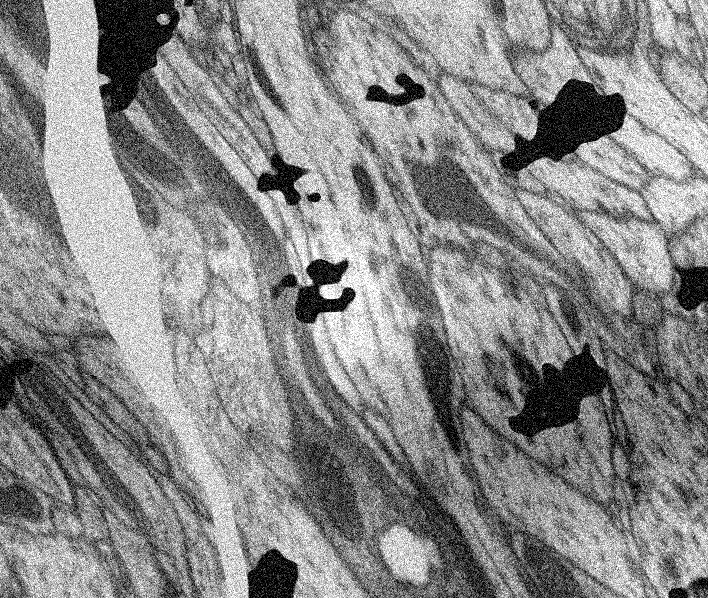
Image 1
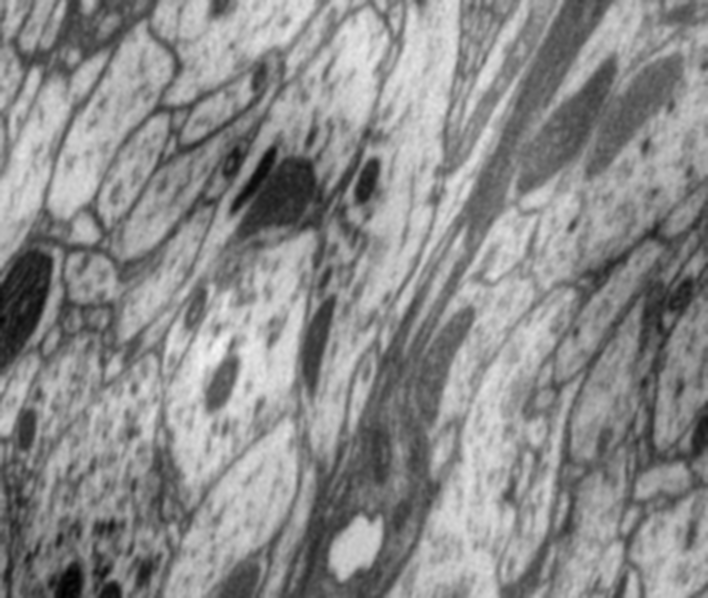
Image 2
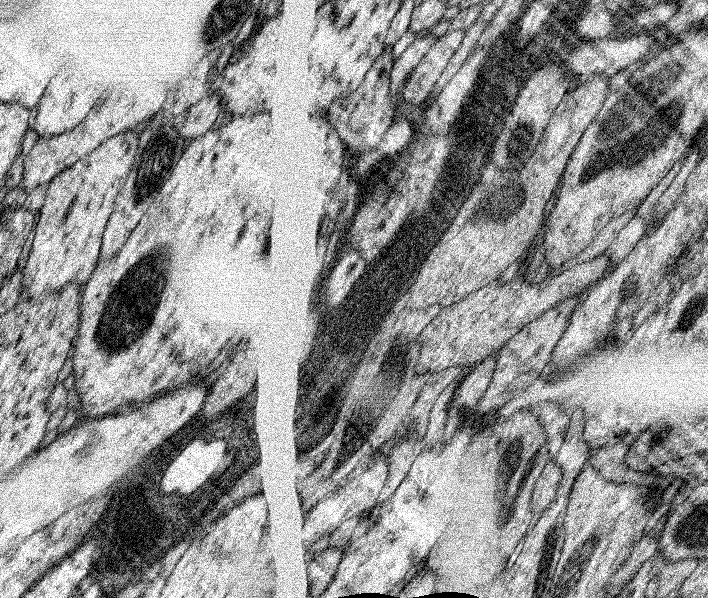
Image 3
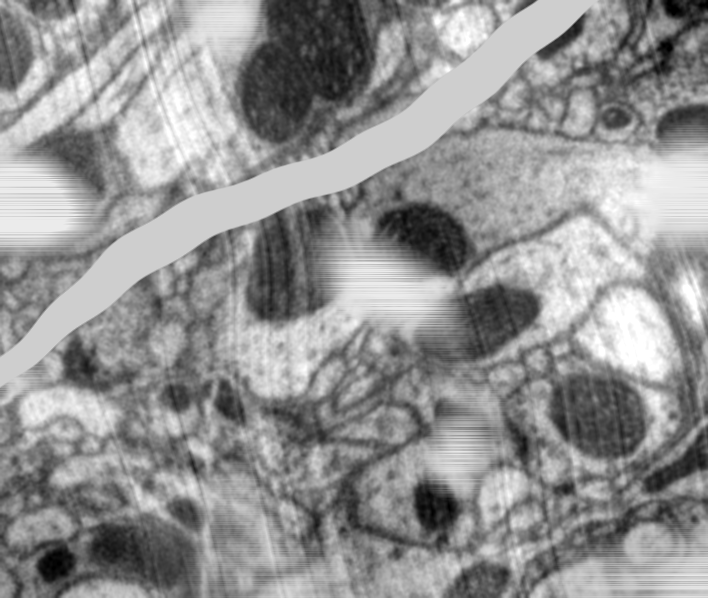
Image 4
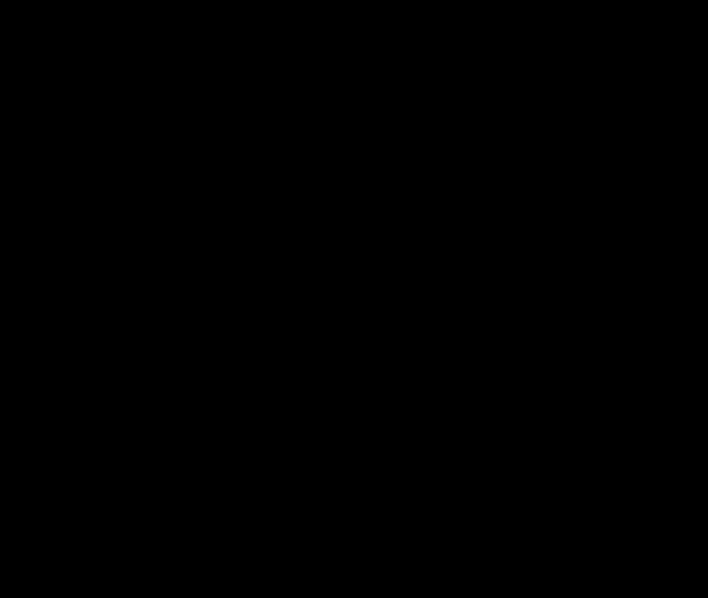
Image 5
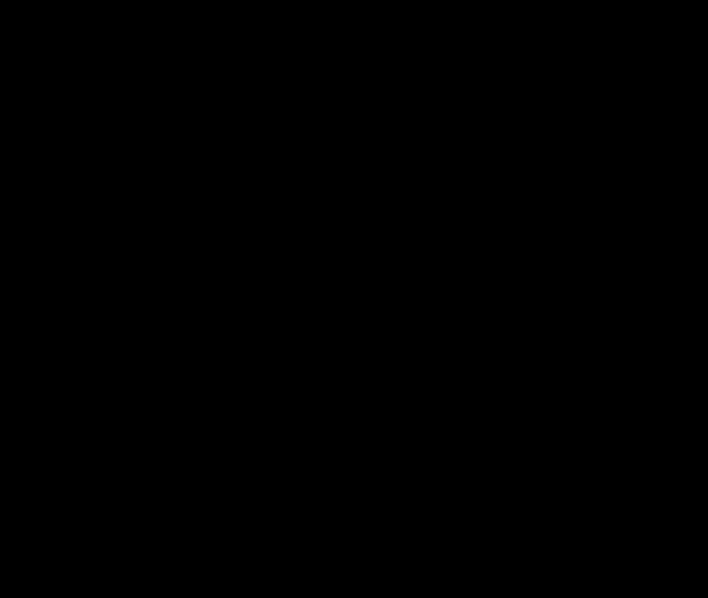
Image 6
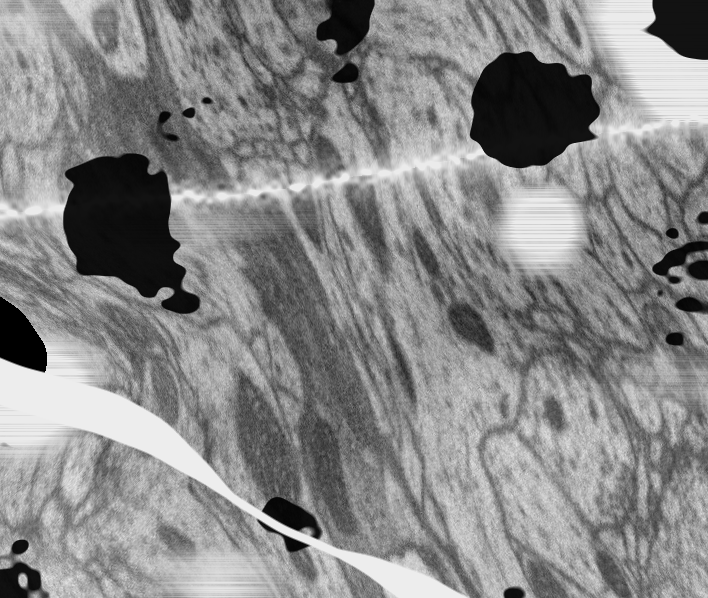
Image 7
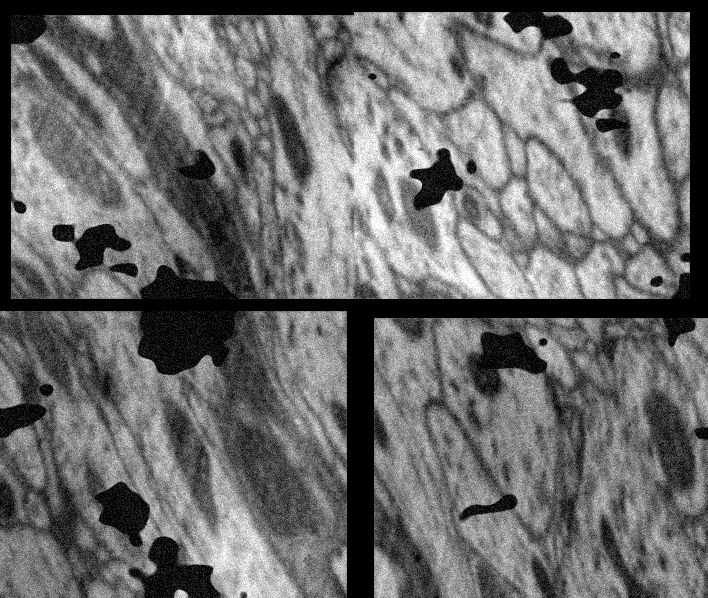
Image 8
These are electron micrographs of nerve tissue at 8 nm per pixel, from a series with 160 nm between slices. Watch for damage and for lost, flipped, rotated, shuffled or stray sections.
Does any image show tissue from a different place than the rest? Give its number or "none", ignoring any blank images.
4

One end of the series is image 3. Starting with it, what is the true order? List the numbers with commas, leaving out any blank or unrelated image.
3, 2, 1, 8, 7

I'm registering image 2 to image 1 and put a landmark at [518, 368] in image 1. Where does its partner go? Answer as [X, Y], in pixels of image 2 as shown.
[235, 376]

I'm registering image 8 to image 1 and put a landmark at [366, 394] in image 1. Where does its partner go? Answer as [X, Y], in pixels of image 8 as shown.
[309, 396]

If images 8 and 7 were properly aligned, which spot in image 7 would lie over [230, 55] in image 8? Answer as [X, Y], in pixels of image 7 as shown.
[251, 79]

